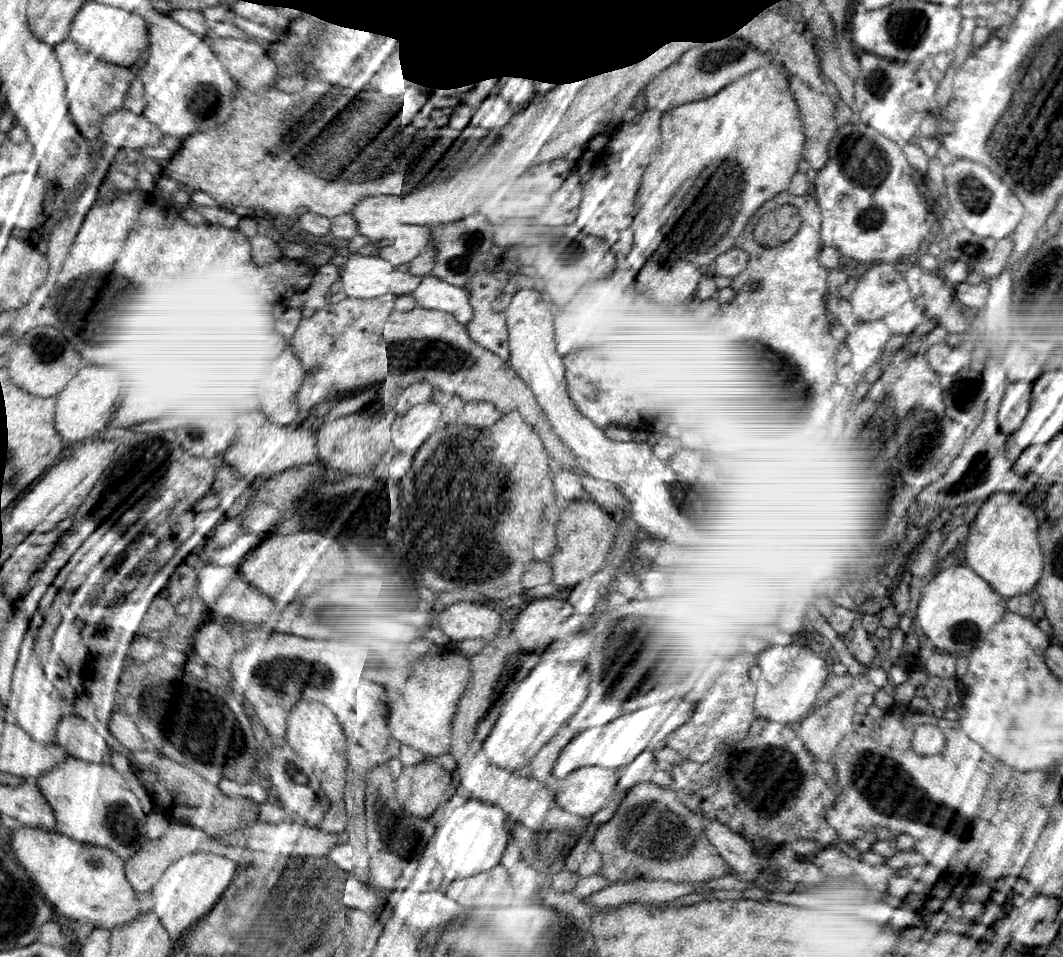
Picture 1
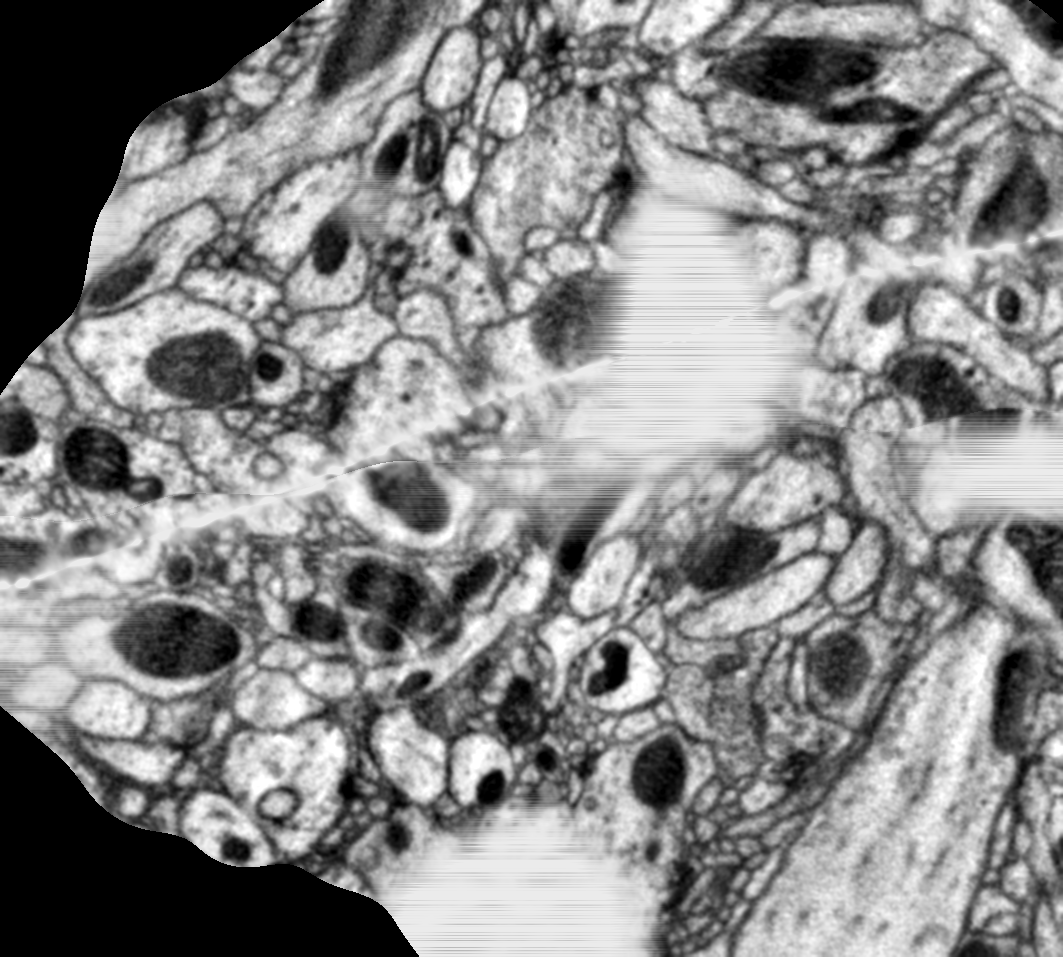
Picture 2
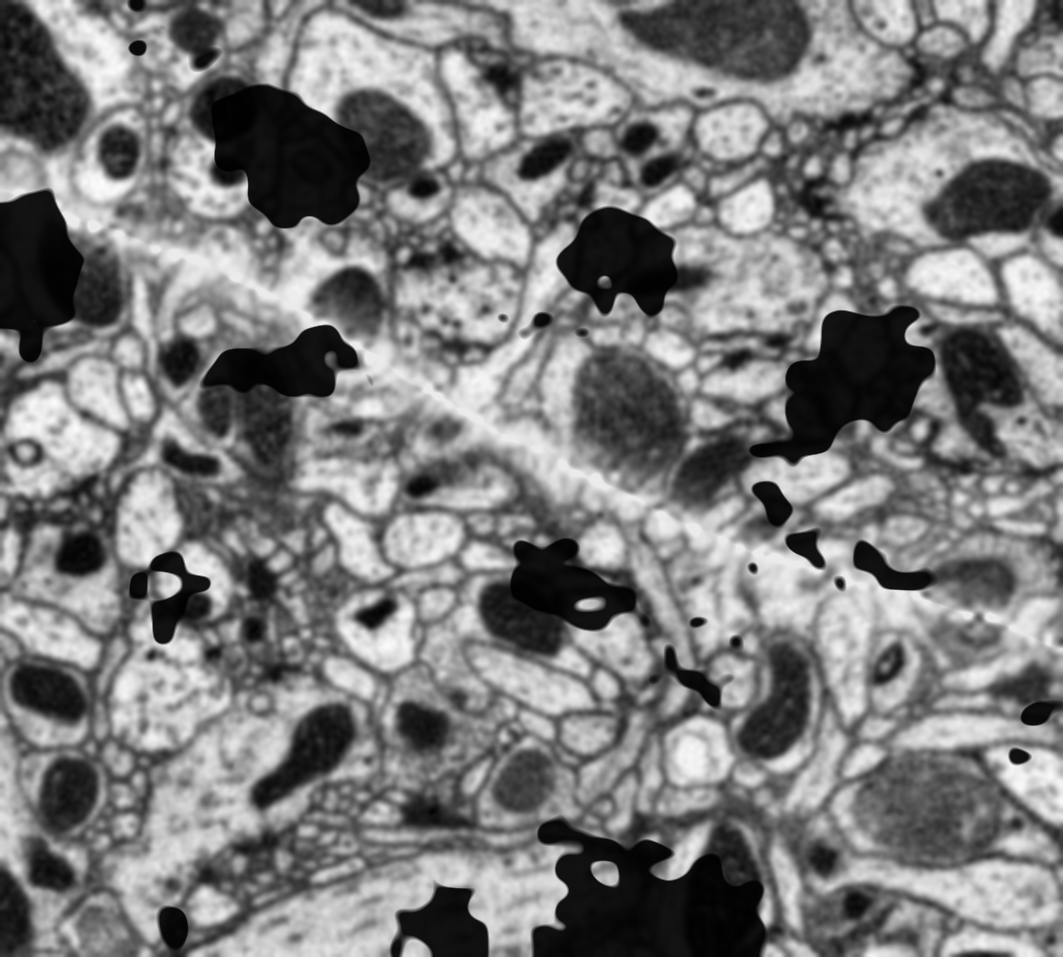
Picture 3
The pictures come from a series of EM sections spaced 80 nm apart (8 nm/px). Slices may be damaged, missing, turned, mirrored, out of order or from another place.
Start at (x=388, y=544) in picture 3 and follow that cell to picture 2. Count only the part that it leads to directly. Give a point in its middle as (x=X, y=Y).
(x=598, y=589)

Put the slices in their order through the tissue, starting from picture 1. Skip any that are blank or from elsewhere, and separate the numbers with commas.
1, 3, 2

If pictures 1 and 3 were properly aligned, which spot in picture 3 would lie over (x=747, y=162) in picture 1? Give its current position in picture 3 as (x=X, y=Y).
(x=342, y=105)

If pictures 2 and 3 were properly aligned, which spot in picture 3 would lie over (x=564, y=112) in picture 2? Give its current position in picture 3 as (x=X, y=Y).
(x=792, y=256)

